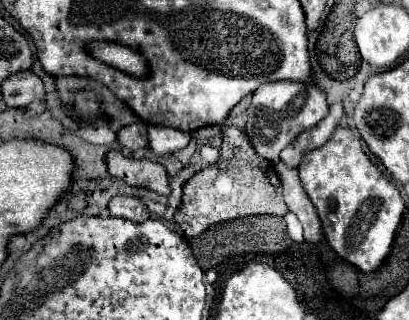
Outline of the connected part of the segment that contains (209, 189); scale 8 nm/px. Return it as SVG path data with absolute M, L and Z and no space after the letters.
M227 127L221 147L221 161L189 179L189 185L185 185L183 191L183 203L175 213L175 221L183 229L185 237L191 239L201 235L211 225L231 219L265 213L283 217L289 209L281 195L281 181L273 165L265 163L265 159L261 159L259 163L257 153L253 151L249 139L245 139L243 131L237 127Z

